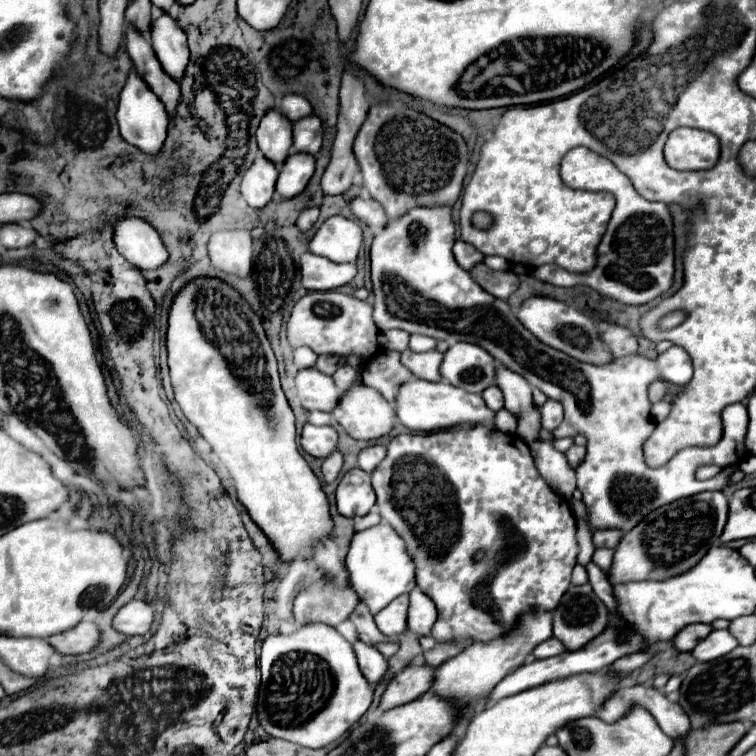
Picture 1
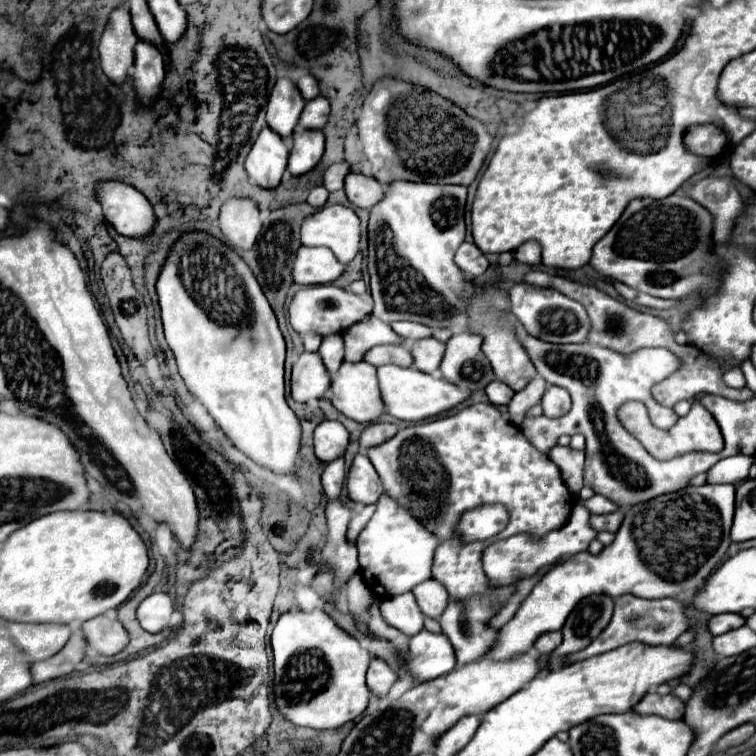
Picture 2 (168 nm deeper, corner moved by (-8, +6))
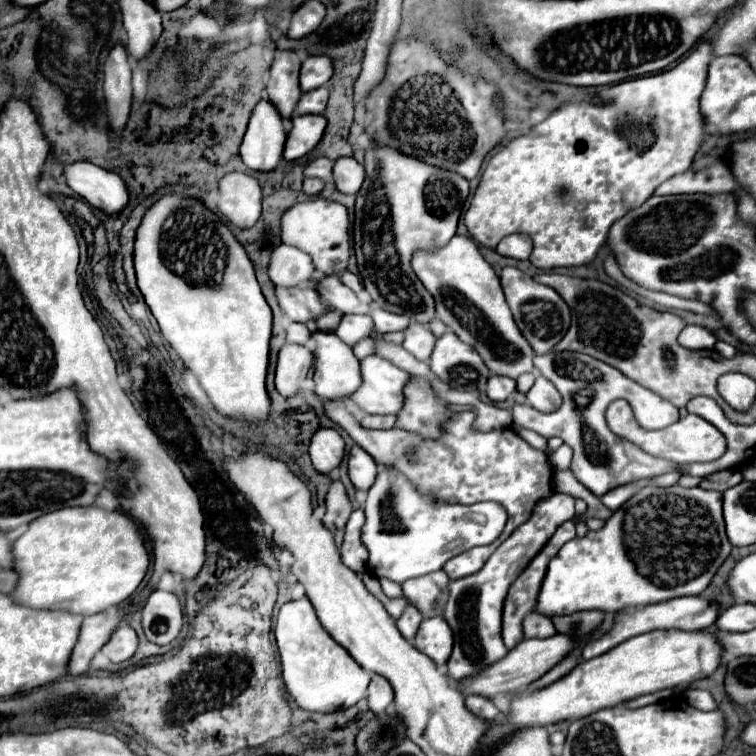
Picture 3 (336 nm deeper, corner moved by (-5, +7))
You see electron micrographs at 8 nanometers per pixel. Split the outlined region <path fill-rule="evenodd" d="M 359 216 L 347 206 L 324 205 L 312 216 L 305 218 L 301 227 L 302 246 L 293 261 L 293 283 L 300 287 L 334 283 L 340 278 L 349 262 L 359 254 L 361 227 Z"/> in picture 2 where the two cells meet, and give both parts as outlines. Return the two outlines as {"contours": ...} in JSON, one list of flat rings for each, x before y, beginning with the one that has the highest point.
{"contours":[[[324,205,305,218,300,240,304,246,325,247,349,264,360,250,361,227,359,216,347,206]],[[302,245,293,261,293,283,298,287,334,283,346,268,348,264,339,262,330,249]]]}

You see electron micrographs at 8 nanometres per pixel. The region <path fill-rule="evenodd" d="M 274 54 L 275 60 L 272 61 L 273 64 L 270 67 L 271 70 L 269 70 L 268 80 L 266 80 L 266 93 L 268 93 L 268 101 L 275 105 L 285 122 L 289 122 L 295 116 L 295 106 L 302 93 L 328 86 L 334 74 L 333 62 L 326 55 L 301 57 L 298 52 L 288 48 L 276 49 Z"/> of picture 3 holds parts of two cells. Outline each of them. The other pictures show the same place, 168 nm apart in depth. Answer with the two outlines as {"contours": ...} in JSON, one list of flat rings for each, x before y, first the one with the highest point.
{"contours":[[[288,48,276,49,275,60,272,61,266,80,268,101,275,105,285,122,295,116,295,106,302,95,300,91,300,68,303,57]],[[326,55,303,57,300,68,300,91,307,93,319,87,328,86,334,74,333,62]]]}

